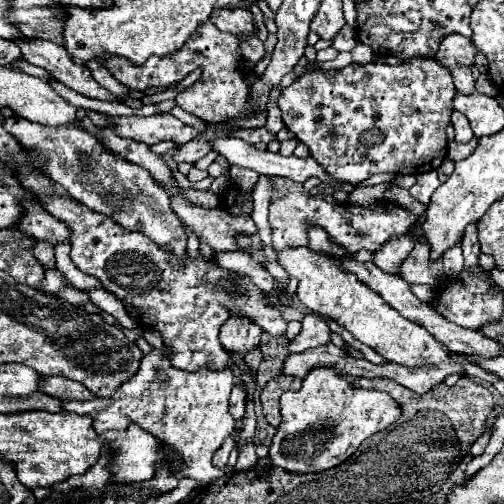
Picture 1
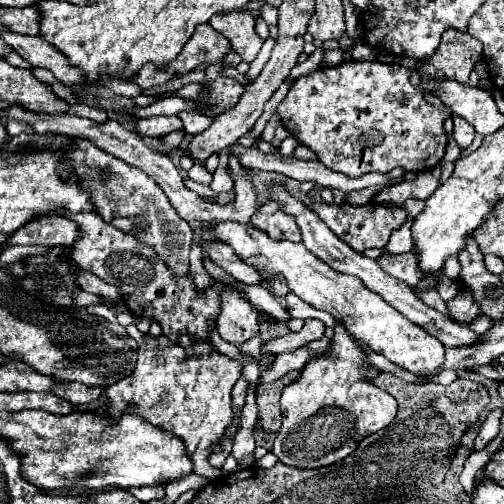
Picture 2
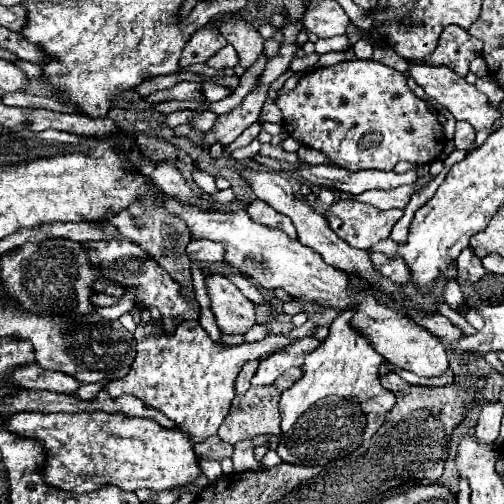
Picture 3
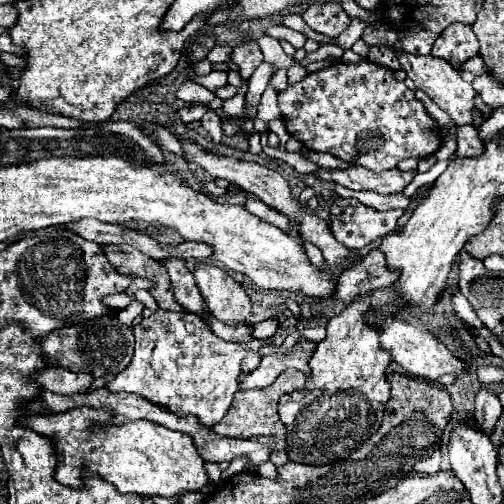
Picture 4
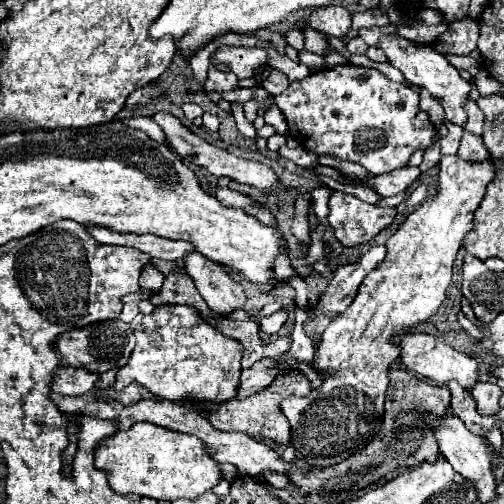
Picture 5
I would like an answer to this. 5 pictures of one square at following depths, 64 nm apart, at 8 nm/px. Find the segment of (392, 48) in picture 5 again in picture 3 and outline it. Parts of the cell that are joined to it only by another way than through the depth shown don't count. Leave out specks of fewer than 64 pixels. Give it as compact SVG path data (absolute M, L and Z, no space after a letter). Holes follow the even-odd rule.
M408 60L410 68L410 76L424 88L424 92L428 94L428 98L436 100L438 104L442 104L456 120L464 120L468 124L472 124L476 130L482 128L490 128L494 124L494 120L500 118L500 112L492 106L488 106L488 98L476 90L474 84L468 84L462 76L458 76L456 72L452 72L452 68L448 66L430 66L430 64L418 64L414 60Z

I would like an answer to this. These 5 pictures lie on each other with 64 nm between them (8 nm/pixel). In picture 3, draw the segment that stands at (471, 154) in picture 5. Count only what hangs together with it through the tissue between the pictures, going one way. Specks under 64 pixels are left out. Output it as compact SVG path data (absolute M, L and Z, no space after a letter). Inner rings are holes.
M456 122L454 144L456 144L456 148L458 148L458 150L464 150L464 152L472 152L472 150L476 150L474 138L476 138L476 130L474 130L470 124Z

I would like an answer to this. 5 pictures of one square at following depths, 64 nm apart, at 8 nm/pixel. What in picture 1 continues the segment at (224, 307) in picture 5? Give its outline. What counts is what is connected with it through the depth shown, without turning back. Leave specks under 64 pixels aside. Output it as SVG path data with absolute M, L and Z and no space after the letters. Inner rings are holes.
M232 314L220 328L220 342L226 350L246 354L250 348L260 344L262 328L246 314Z

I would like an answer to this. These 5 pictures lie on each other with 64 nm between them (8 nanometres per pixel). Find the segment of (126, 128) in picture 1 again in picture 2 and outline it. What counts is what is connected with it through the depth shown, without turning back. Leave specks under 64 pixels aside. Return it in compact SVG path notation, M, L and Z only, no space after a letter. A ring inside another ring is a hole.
M154 116L154 118L144 118L136 124L136 132L142 136L166 136L178 128L183 128L178 116Z

